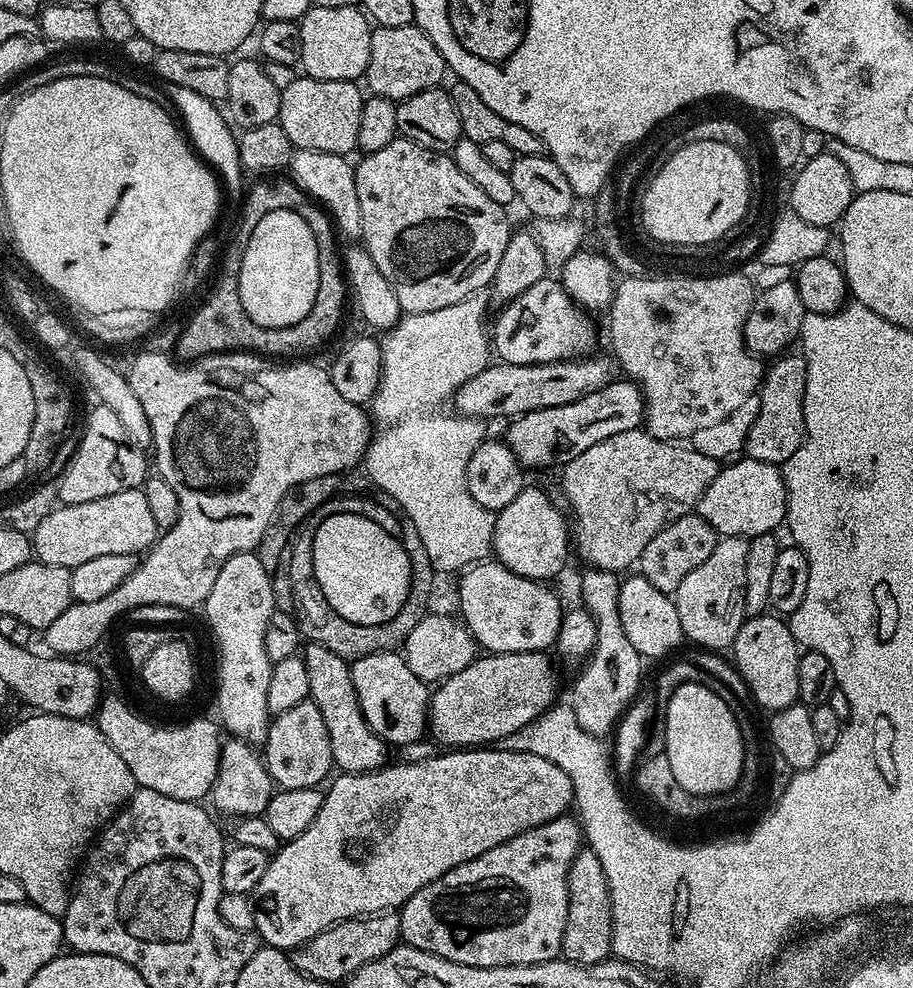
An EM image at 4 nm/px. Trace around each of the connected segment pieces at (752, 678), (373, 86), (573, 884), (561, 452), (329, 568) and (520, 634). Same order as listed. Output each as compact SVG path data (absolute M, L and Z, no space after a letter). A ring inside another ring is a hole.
M779 615L748 616L738 630L730 656L733 656L734 667L745 680L751 699L756 700L758 707L765 708L765 713L777 712L799 701L798 662L801 651L794 634Z
M415 23L389 28L373 27L370 62L363 74L363 79L368 80L367 91L371 95L399 102L422 90L443 85L444 76L446 65L442 54L438 54L438 46L434 46L434 42L430 42L428 35Z
M581 850L572 862L572 869L568 871L568 913L560 950L563 959L575 964L597 964L609 959L612 950L612 903L606 870L602 870L602 862L598 862L598 858L590 850Z
M617 378L611 384L602 386L602 390L594 390L586 394L586 398L578 398L578 402L566 402L566 406L550 406L542 410L526 412L515 417L508 428L506 443L516 456L521 469L548 468L551 464L563 466L570 463L582 450L590 450L590 446L598 446L598 442L606 442L614 434L622 434L626 430L640 428L644 423L644 396L640 393L639 384L627 379Z
M328 512L325 515L325 520L316 528L316 533L311 533L312 542L312 562L314 570L314 578L317 579L318 586L321 587L322 594L325 595L325 600L330 606L344 619L348 619L351 623L356 624L374 624L386 622L387 619L394 618L394 614L398 614L398 610L402 610L404 604L409 603L410 596L408 591L412 588L412 560L408 557L406 549L400 545L402 542L400 536L391 536L388 533L387 527L378 522L370 522L370 518L359 516L356 512Z
M481 562L459 577L458 612L485 653L543 652L555 645L562 615L560 600L548 587L514 574L499 562Z

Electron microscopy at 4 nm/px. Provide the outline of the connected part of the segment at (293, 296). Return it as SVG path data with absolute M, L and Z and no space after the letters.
M287 206L259 218L241 262L242 306L263 327L289 328L314 306L318 294L318 246L310 226Z

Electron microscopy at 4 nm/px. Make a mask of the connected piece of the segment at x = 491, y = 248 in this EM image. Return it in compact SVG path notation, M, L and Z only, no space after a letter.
M394 139L363 159L355 165L358 206L362 206L362 240L378 270L398 294L401 309L408 314L442 310L442 306L465 300L471 292L487 289L496 276L498 262L502 262L510 235L505 205L490 202L458 170L451 155L431 152L413 140Z

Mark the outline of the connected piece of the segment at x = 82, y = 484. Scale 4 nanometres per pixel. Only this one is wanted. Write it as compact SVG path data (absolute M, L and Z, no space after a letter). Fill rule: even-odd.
M97 406L84 424L84 437L76 453L64 468L64 477L55 485L60 504L94 502L94 498L106 498L122 490L140 488L150 472L150 464L144 461L145 453L128 440L127 432L114 410Z

